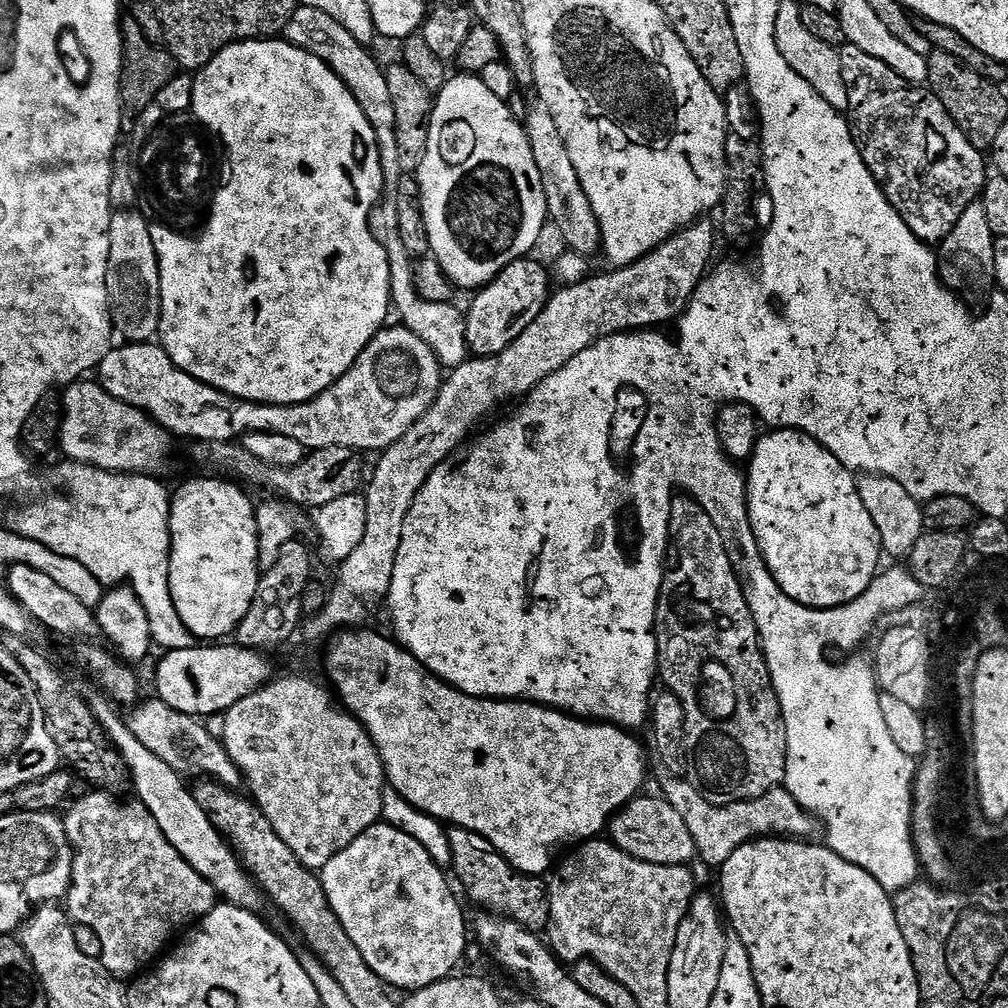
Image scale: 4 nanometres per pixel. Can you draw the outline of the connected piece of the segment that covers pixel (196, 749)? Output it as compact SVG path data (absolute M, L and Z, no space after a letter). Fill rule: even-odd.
M159 698L145 699L137 703L127 713L126 723L130 734L150 750L150 754L158 754L166 766L170 766L181 776L188 778L204 777L209 780L216 780L226 787L236 790L241 787L242 777L238 766L230 758L230 754L224 748L219 739L212 737L212 732L207 728L207 723L201 722L195 716L187 716L162 702ZM240 784L240 785L239 785Z

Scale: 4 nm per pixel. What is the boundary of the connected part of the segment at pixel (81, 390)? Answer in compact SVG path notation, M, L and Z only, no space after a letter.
M81 378L67 385L63 392L58 448L68 455L65 457L69 461L129 474L160 474L167 466L174 437L144 412L114 398L92 378Z

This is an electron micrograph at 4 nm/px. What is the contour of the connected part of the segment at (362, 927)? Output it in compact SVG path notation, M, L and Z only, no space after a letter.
M387 822L376 824L358 838L354 838L354 842L350 842L350 846L346 846L338 854L334 854L334 858L330 858L330 862L326 862L326 866L319 869L318 875L334 914L338 914L338 922L342 922L342 930L346 930L346 934L350 934L350 942L354 942L354 946L358 946L358 950L361 952L362 958L366 958L370 970L374 970L374 974L378 974L378 978L384 981L385 985L391 986L393 989L395 989L394 987L404 988L403 990L425 988L439 980L447 980L459 969L456 967L459 966L460 959L463 958L464 951L468 948L468 936L470 940L469 925L468 928L464 925L464 912L460 909L460 904L456 901L456 896L452 893L452 888L448 885L443 870L436 865L435 858L410 833L403 832L402 829L395 828L394 825L387 824Z

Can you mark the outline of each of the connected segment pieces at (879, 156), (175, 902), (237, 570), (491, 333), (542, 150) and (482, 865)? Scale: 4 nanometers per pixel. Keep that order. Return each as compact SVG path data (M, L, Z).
M845 43L839 49L842 62L842 82L846 82L850 115L848 125L852 128L852 137L870 170L870 174L878 183L886 198L898 210L898 214L910 226L910 230L919 240L929 246L939 245L941 240L954 230L958 218L966 214L966 210L980 199L984 183L990 175L986 156L976 148L958 130L954 118L946 114L946 106L938 102L938 98L927 87L906 82L886 62L878 62L878 58L870 58L866 50L858 50L858 46Z
M92 790L89 793L69 810L68 816L63 817L64 829L74 853L72 885L68 887L66 911L76 924L88 926L98 934L102 942L99 960L112 976L135 977L139 968L146 967L148 963L151 965L165 951L164 943L171 938L175 928L199 921L216 907L218 897L214 886L210 886L210 882L206 882L201 875L201 869L190 866L190 862L186 862L186 858L182 858L182 854L170 846L158 822L144 804L119 804L115 795L104 790Z
M212 478L216 480L188 480L172 496L172 509L170 510L170 538L172 539L172 553L170 554L170 594L174 598L174 610L178 610L178 618L190 630L190 634L200 642L220 642L231 637L236 627L246 618L246 610L254 602L254 594L258 590L262 571L259 566L258 526L256 525L256 504L251 500L245 489L239 483L228 478Z
M532 259L515 260L473 295L476 297L473 298L472 305L466 308L465 315L466 342L473 357L499 356L548 305L548 272L538 261Z
M540 102L534 103L528 112L528 117L523 117L524 132L528 135L530 150L534 150L534 163L538 166L538 174L542 174L542 194L546 194L549 221L560 231L560 236L569 244L571 251L577 256L592 258L595 252L601 251L604 242L604 233L600 231L600 223L586 198L586 190L582 190L582 182L578 182L578 170L574 170L574 162L570 158L570 150L566 150L566 142L562 142L562 134L558 131L558 122L550 114L550 110Z
M452 826L447 831L448 848L452 851L452 868L461 886L468 891L470 899L477 900L484 907L481 909L518 922L523 928L547 929L548 894L541 877L527 876L525 872L511 868L498 853L487 846L481 846L478 837L464 828Z

